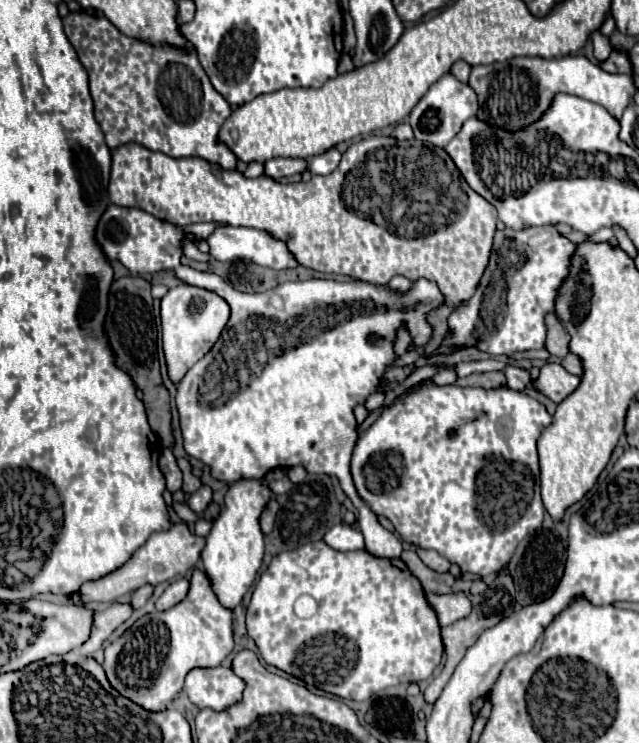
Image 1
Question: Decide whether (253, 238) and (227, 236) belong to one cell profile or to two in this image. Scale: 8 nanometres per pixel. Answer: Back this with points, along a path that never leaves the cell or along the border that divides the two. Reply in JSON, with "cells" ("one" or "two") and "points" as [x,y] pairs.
{"cells":"one","points":[[237,248]]}

